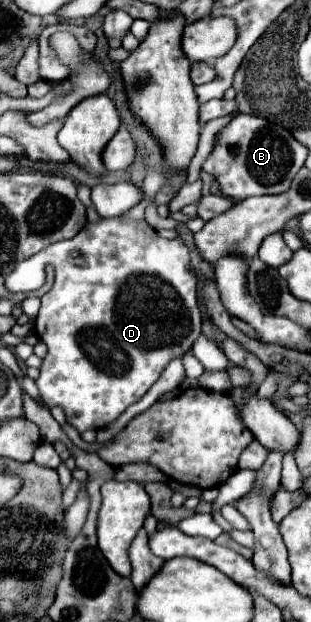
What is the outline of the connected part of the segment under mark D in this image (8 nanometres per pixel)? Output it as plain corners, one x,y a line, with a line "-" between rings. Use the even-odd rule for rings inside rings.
111,217
87,223
77,237
53,243
45,253
55,269
55,283
41,297
41,309
35,319
35,333
49,347
37,387
45,405
59,405
67,415
67,423
79,433
103,429
131,403
139,401
167,363
187,353
201,335
201,309
197,307
195,277
189,271
189,249
179,237
159,237
143,219

